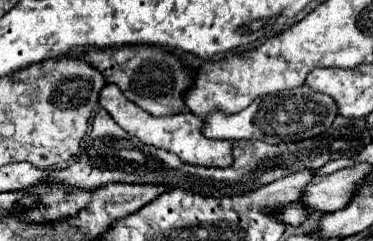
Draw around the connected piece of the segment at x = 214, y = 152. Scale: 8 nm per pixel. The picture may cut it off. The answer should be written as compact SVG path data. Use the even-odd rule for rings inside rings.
M105 85L101 95L99 95L99 105L115 119L115 123L125 129L127 133L139 137L147 145L167 149L175 155L179 155L185 163L191 165L205 165L205 167L229 167L233 157L231 157L231 141L215 141L207 139L201 133L201 119L195 117L193 113L175 113L171 117L153 117L147 111L139 109L133 101L127 101L123 93L117 89L117 85Z

